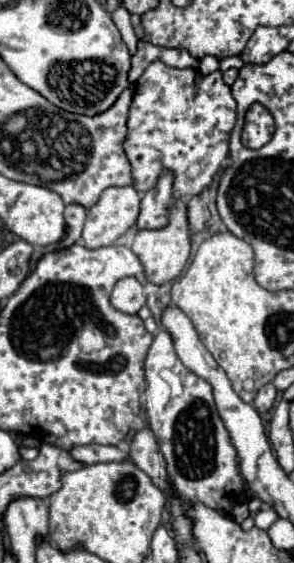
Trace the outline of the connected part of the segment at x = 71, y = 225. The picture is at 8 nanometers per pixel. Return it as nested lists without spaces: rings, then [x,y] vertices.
[[[67,204],[65,206],[65,218],[67,218],[67,238],[61,242],[61,246],[71,246],[81,236],[83,222],[85,222],[87,210],[81,204]]]

